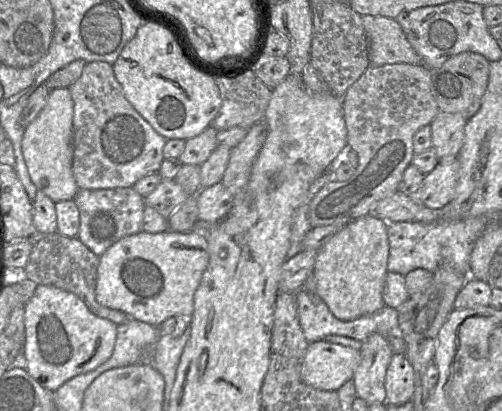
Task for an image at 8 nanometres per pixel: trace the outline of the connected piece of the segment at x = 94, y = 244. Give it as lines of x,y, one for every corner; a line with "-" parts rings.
133,187
79,189
74,197
79,210
79,240
95,255
101,256
110,246
127,235
142,231
144,197

